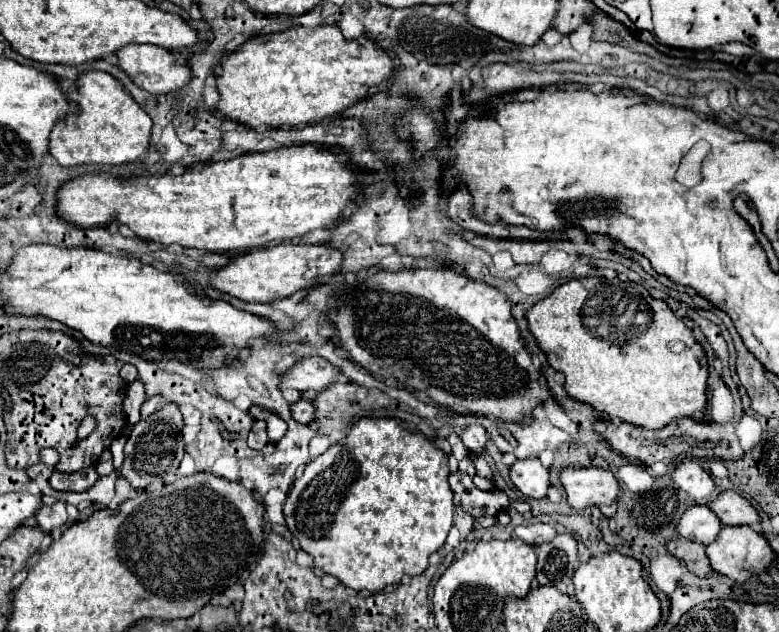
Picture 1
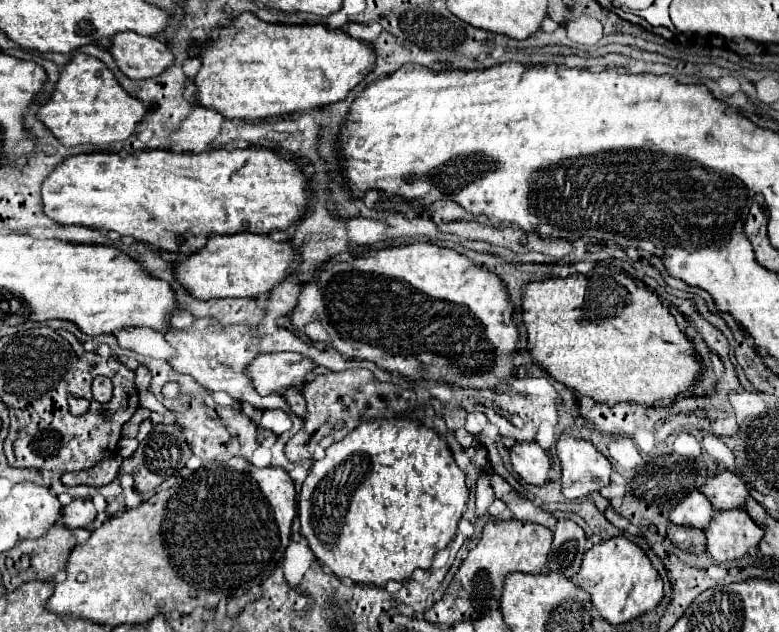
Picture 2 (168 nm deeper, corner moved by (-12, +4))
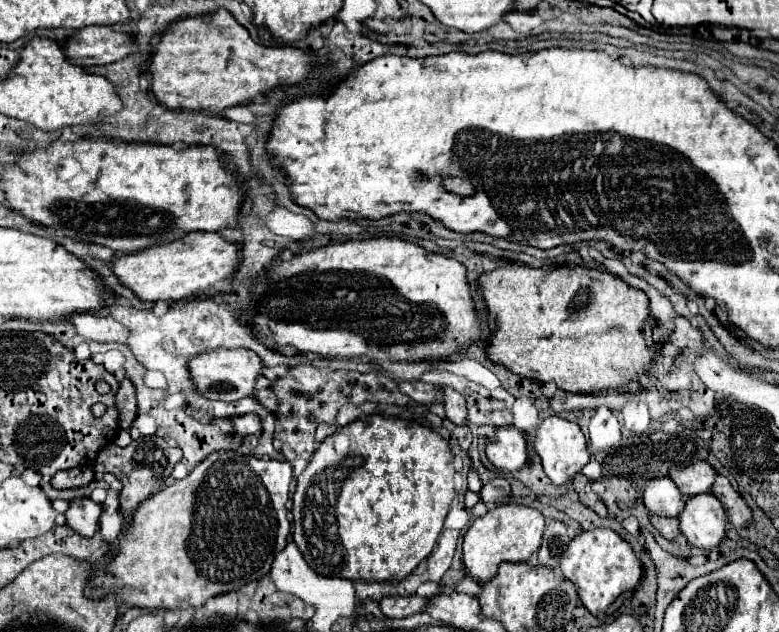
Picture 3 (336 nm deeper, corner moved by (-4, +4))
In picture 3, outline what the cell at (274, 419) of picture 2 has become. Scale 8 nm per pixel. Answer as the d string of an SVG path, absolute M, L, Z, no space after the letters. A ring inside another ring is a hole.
M242 415L242 417L234 417L232 419L232 425L234 425L234 433L236 435L254 435L254 433L260 433L262 425L258 423L258 417L256 415Z

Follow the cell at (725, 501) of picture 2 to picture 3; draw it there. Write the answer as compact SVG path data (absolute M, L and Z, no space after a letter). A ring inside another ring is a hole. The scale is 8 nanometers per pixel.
M694 461L688 465L672 465L668 469L668 477L676 483L682 495L696 495L702 491L710 491L710 483L714 483L716 471L706 461Z

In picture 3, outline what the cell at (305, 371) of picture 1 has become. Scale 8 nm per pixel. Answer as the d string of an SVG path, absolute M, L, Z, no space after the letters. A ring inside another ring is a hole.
M204 349L188 361L190 379L198 395L206 399L234 401L248 395L254 395L254 381L262 373L262 361L254 351L248 349Z

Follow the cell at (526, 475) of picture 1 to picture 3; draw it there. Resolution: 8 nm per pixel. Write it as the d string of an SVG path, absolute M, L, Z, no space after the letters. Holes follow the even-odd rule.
M498 427L494 439L486 443L486 455L502 471L520 471L528 463L526 439L516 427Z

